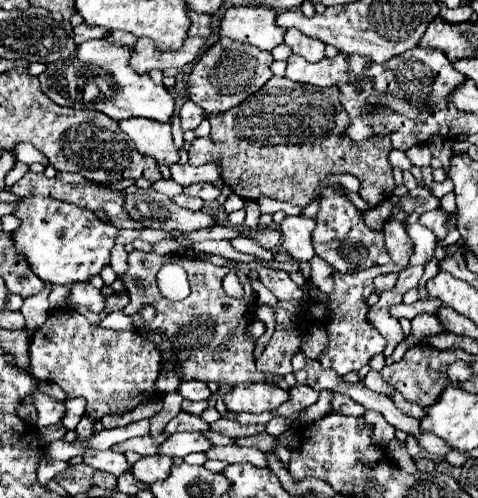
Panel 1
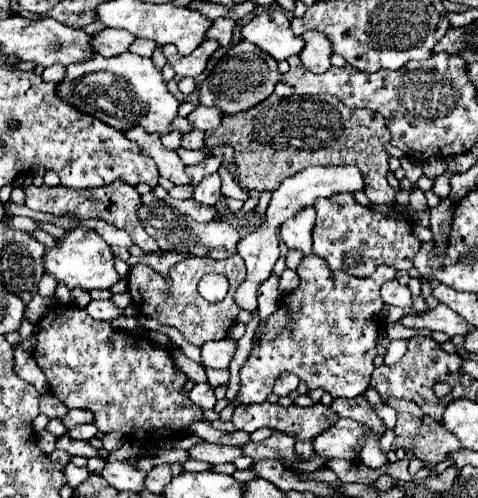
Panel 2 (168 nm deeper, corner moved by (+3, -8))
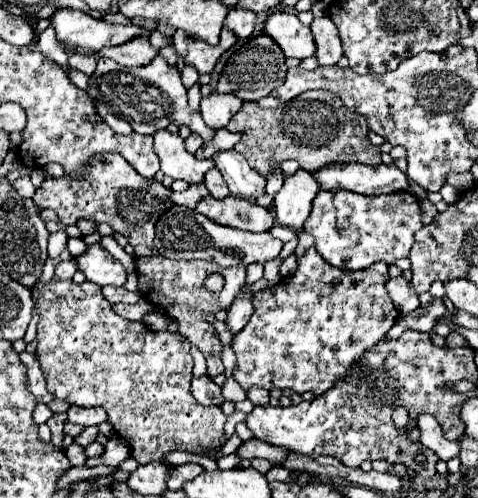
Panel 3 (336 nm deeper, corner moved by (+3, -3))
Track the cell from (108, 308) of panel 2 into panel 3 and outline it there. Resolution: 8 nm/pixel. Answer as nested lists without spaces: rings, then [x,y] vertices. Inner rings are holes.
[[[140,299],[140,301],[134,303],[134,305],[114,303],[114,305],[112,305],[112,311],[114,311],[116,315],[122,315],[122,317],[130,319],[130,321],[142,321],[142,317],[144,317],[148,311],[152,311],[152,305],[150,305],[146,299]]]

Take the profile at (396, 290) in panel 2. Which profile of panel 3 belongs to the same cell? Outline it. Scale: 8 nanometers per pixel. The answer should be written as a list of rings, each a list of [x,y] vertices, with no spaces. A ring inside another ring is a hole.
[[[402,275],[388,279],[386,289],[388,289],[388,295],[400,315],[406,315],[420,305],[416,291],[412,291],[412,283],[408,279],[404,279]]]

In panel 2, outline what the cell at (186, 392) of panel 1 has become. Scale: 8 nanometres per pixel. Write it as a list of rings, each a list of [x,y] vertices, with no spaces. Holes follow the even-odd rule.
[[[196,384],[190,390],[190,400],[196,406],[200,406],[202,410],[210,410],[216,404],[216,396],[214,396],[214,390],[210,388],[210,384]]]

